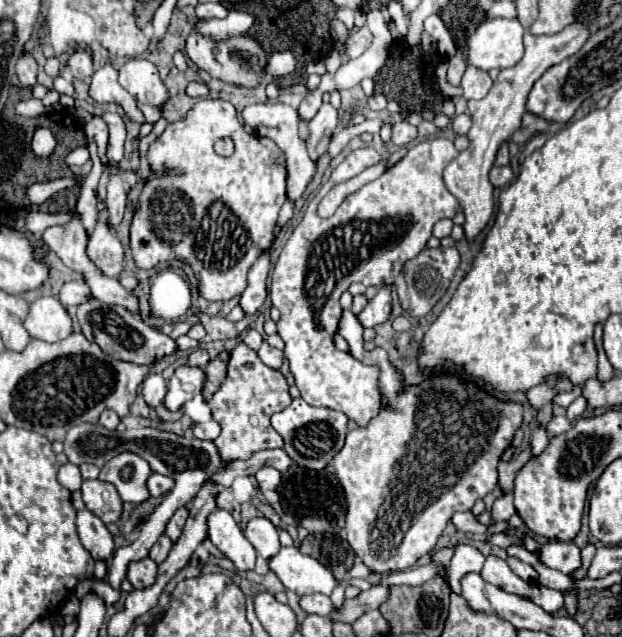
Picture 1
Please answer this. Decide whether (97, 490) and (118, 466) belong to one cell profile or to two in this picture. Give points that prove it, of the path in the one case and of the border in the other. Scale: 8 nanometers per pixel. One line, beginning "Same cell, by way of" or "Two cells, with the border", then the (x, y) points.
Two cells, with the border (99, 478), (101, 481), (106, 481), (115, 485), (115, 487), (117, 487), (119, 495), (121, 496), (121, 499), (124, 502)

